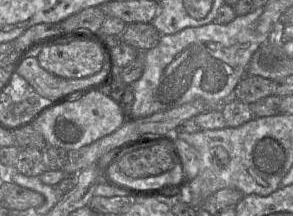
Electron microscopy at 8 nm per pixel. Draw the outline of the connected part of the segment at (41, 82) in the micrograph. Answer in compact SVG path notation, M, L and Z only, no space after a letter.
M31 47L22 59L16 73L21 76L48 103L65 96L97 86L105 77L105 65L97 74L78 79L62 78L44 70L37 60L37 47Z

